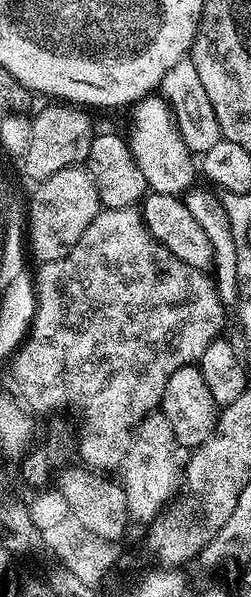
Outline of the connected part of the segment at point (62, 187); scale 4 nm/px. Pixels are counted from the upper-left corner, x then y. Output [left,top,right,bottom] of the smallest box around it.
[27,166,102,261]

